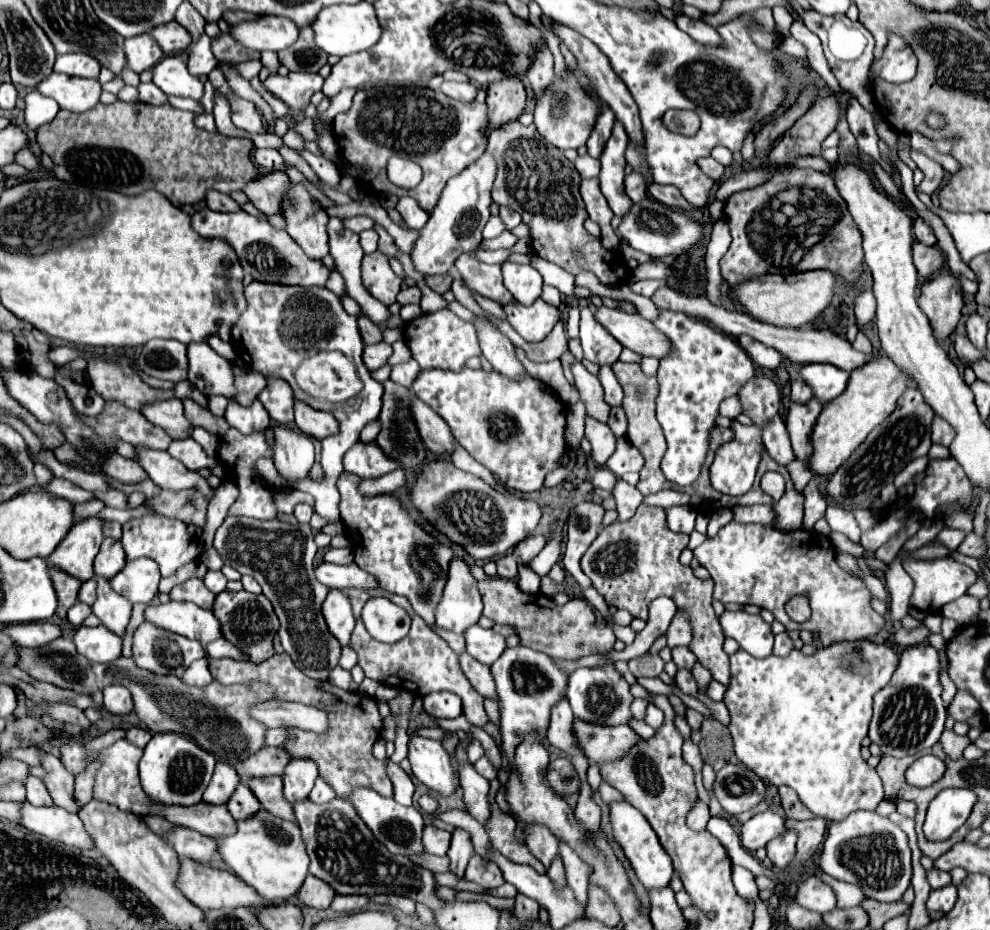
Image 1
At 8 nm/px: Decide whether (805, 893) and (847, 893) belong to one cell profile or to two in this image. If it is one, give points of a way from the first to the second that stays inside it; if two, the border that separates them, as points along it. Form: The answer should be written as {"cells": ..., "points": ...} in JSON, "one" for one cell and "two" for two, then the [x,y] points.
{"cells":"two","points":[[814,873],[822,882],[825,882],[826,884],[828,884],[828,886],[830,886],[830,888],[834,889],[834,892],[837,896],[837,907]]}

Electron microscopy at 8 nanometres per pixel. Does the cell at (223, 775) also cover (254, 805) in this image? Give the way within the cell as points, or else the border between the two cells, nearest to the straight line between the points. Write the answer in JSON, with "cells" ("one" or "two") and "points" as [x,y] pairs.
{"cells":"two","points":[[226,805],[228,803],[228,800],[233,796],[233,793],[235,793],[235,791],[237,790],[237,787],[241,784],[242,780]]}

